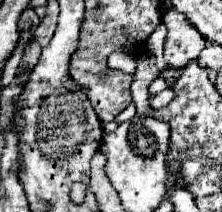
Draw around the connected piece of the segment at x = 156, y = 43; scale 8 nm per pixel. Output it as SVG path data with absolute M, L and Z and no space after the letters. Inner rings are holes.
M162 23L148 38L147 49L154 54L157 62L157 67L160 72L167 70L167 64L164 63L164 41L167 34L167 28Z

